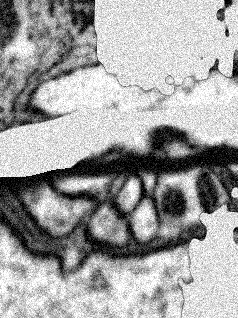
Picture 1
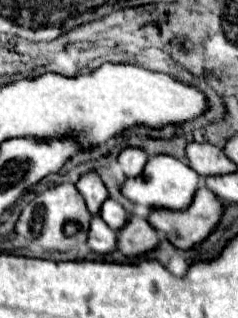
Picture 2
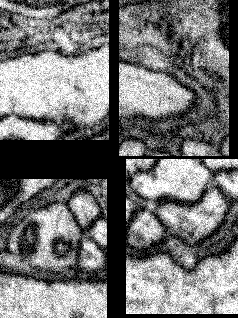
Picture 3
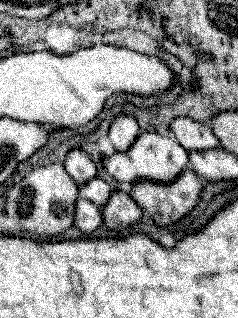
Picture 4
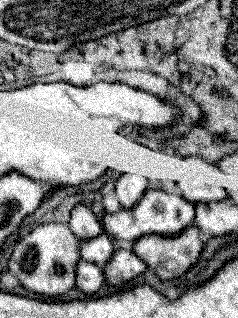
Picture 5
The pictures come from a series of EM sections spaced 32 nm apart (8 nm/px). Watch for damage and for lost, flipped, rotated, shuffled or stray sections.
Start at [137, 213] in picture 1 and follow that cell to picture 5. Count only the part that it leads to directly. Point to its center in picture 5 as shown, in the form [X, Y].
[90, 279]

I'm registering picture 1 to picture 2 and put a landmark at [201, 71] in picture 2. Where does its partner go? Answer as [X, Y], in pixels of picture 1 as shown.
[41, 68]

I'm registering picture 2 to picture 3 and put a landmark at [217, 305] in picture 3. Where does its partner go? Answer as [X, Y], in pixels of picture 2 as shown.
[208, 307]

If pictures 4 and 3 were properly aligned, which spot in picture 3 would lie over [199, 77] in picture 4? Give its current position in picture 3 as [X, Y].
[208, 96]

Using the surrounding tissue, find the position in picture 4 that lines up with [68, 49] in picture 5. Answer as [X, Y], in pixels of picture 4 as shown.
[51, 11]

